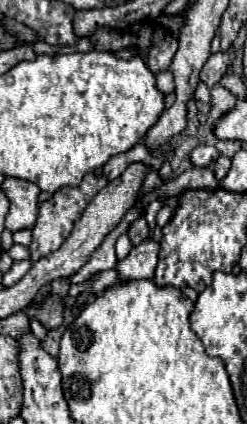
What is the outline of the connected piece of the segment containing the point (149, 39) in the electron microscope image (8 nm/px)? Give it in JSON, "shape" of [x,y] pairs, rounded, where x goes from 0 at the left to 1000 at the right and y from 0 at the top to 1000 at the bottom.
{"shape":[[[579,42],[563,52],[538,52],[490,71],[457,71],[457,66],[393,66],[360,94],[377,99],[377,113],[385,118],[506,118],[506,113],[538,113],[555,132],[571,132],[603,165],[619,175],[636,170],[660,170],[660,165],[684,165],[692,156],[692,142],[717,123],[717,90],[692,80],[684,66],[668,66],[660,57],[644,57],[628,42]]]}

